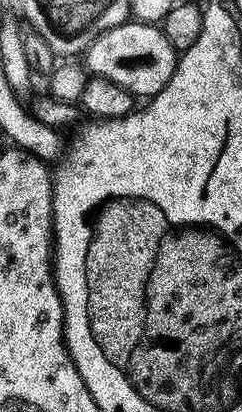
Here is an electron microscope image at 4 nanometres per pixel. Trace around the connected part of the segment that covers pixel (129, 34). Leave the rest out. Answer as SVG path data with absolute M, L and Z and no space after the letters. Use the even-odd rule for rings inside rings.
M128 19L117 27L102 33L85 51L85 68L88 74L113 79L119 87L125 87L137 99L150 99L173 79L175 65L180 54L165 39L162 28L150 21Z

